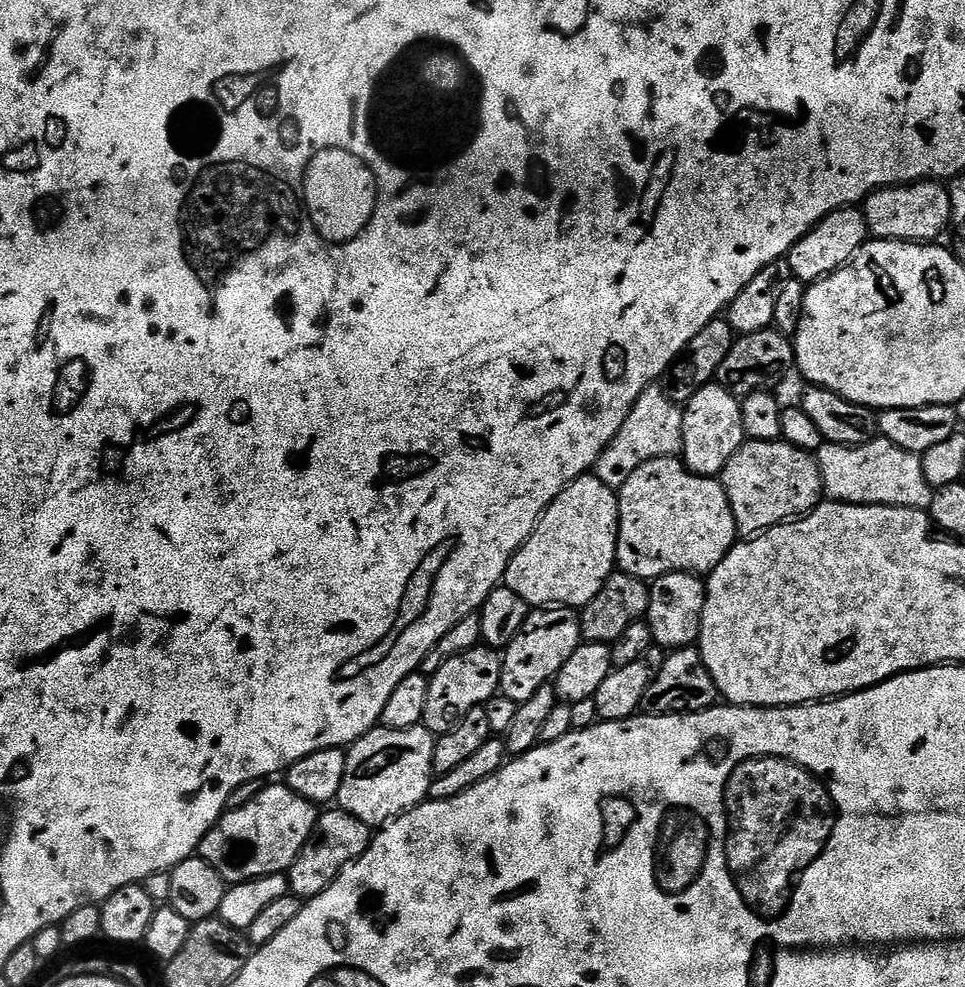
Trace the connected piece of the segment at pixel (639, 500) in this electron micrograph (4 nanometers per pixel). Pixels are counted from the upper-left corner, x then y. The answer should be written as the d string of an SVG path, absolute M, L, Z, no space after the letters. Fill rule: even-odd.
M654 458L618 490L620 529L616 543L619 571L645 582L668 572L707 574L713 572L737 543L736 519L723 483L710 476L694 474L683 459Z

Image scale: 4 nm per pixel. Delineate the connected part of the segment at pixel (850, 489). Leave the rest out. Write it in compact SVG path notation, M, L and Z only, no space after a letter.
M883 438L859 444L857 448L843 448L840 444L821 444L814 459L820 467L822 492L829 501L841 504L881 504L891 508L931 509L932 484L926 482L922 459L915 452L907 452L894 442Z

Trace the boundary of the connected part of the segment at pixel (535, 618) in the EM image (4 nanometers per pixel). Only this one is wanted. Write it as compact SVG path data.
M538 608L529 611L522 630L514 634L514 642L503 649L500 662L499 695L510 698L514 703L530 702L537 690L555 681L558 670L578 650L582 642L580 617L574 608Z

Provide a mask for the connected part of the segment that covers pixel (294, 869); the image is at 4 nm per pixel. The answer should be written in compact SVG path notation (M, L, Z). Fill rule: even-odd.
M338 806L321 811L312 836L302 846L298 858L294 858L294 862L288 867L286 875L289 893L307 902L313 896L325 892L348 864L353 864L362 854L366 854L373 835L370 825L354 818L354 814L343 812ZM332 810L333 812L328 812Z

